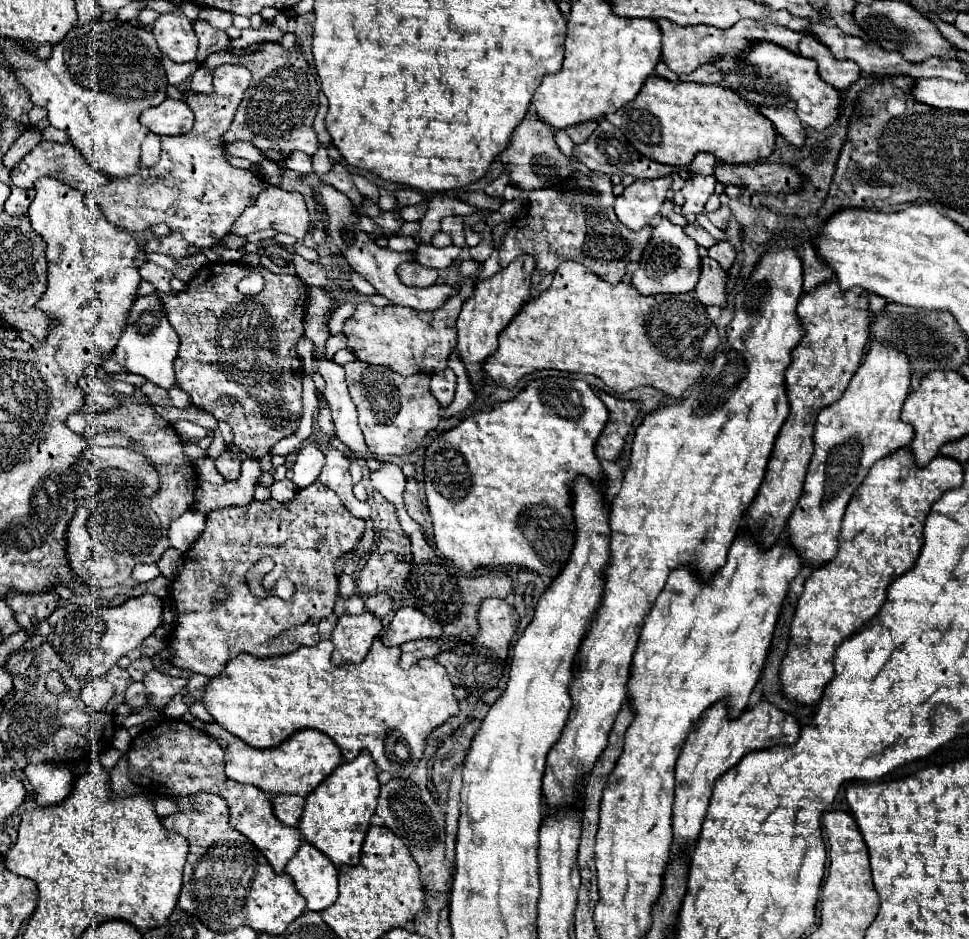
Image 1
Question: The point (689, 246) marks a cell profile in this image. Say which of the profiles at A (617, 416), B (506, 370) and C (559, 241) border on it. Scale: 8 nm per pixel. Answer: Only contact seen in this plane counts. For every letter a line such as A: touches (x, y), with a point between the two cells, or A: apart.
A: apart
B: touches (640, 292)
C: touches (647, 243)

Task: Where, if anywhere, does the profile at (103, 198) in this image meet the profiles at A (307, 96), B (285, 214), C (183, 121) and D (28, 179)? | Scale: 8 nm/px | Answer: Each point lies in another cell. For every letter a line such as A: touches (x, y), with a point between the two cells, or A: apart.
A: touches (230, 124)
B: touches (246, 207)
C: touches (190, 128)
D: touches (97, 186)

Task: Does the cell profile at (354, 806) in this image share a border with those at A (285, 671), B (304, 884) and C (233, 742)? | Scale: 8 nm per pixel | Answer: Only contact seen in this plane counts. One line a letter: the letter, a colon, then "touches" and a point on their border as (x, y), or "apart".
A: touches (368, 753)
B: touches (321, 852)
C: touches (324, 779)

